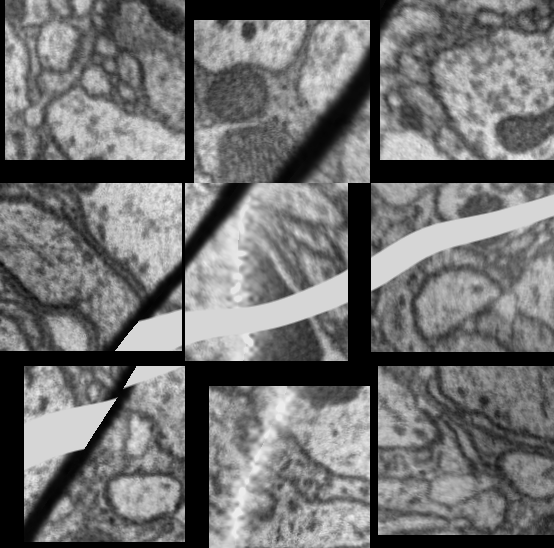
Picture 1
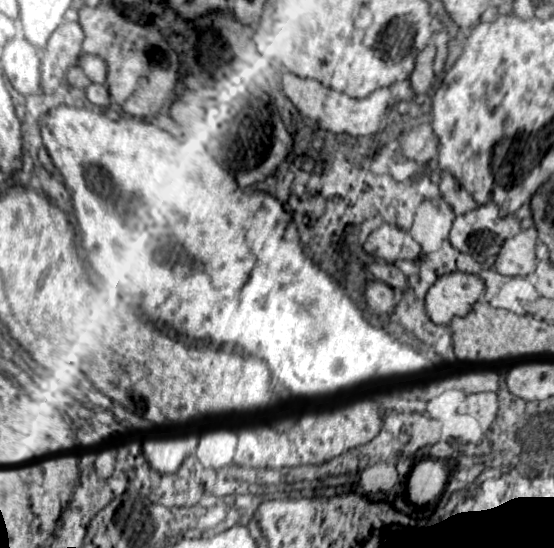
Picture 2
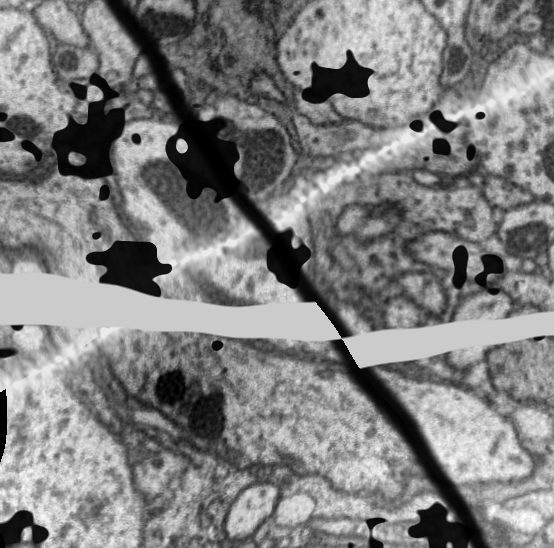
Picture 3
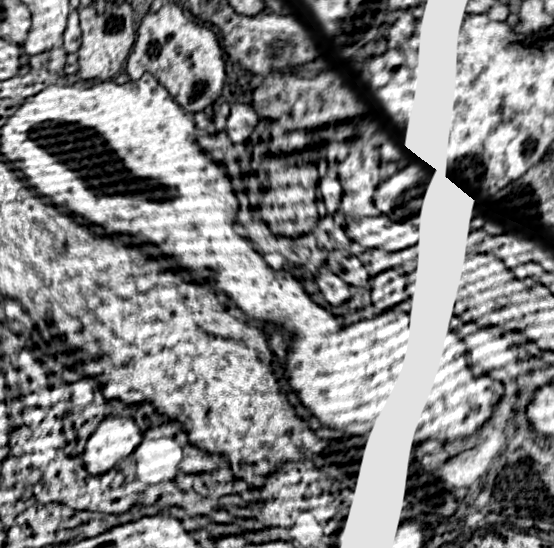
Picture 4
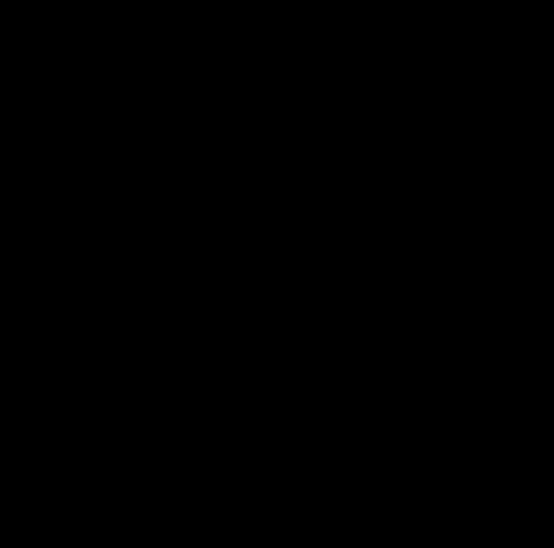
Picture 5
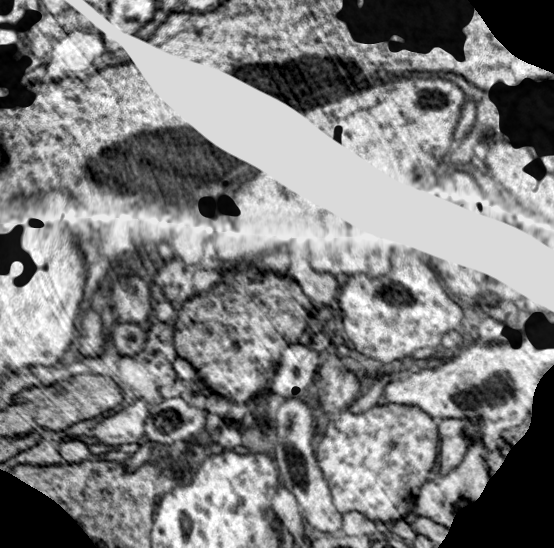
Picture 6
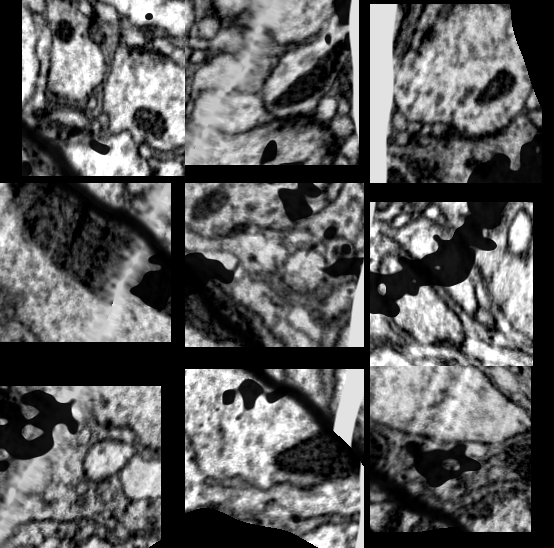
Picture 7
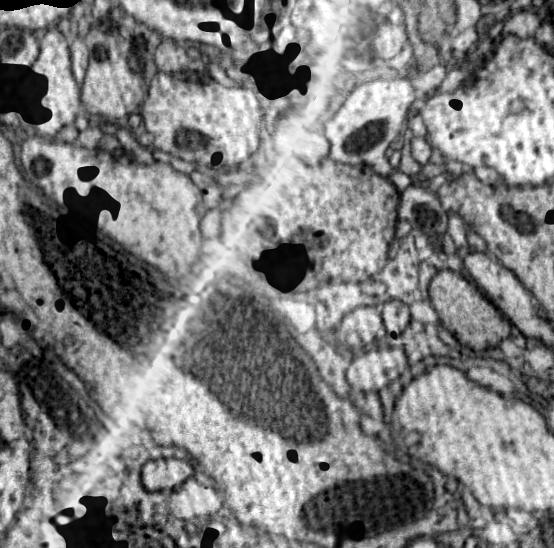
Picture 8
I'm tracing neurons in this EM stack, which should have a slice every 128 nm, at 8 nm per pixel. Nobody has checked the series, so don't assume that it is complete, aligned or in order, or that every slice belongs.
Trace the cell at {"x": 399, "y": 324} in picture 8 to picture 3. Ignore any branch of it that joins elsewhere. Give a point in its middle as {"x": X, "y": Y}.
{"x": 423, "y": 289}

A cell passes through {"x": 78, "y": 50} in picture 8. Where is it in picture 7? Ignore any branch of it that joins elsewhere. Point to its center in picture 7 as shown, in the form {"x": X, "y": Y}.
{"x": 45, "y": 44}

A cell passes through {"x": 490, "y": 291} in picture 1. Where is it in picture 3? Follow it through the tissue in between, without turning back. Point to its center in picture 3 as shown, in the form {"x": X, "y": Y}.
{"x": 487, "y": 309}

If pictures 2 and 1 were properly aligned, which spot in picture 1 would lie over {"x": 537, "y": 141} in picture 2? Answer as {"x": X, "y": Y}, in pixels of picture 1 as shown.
{"x": 539, "y": 123}

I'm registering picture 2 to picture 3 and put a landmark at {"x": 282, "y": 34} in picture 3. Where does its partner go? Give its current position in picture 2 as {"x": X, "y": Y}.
{"x": 258, "y": 7}

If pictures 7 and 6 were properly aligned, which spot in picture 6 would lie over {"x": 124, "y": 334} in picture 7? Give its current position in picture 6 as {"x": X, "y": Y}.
{"x": 200, "y": 39}

